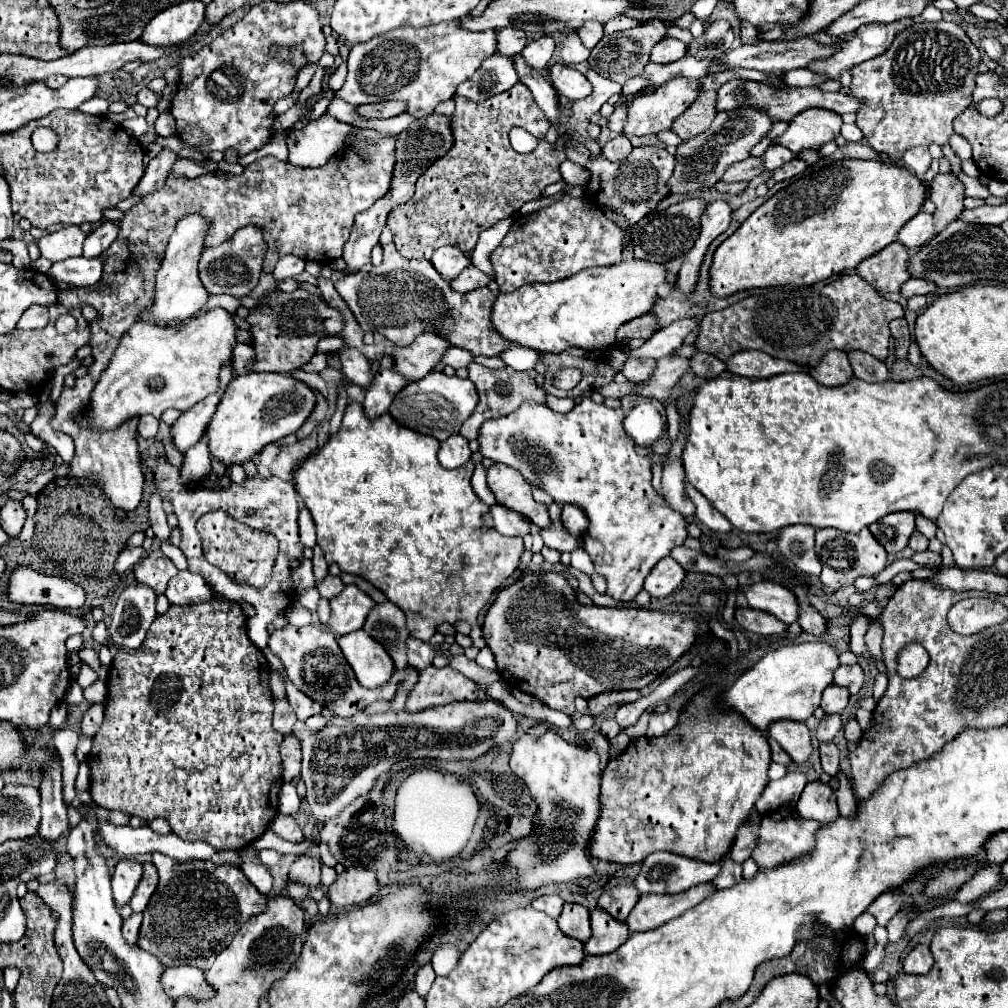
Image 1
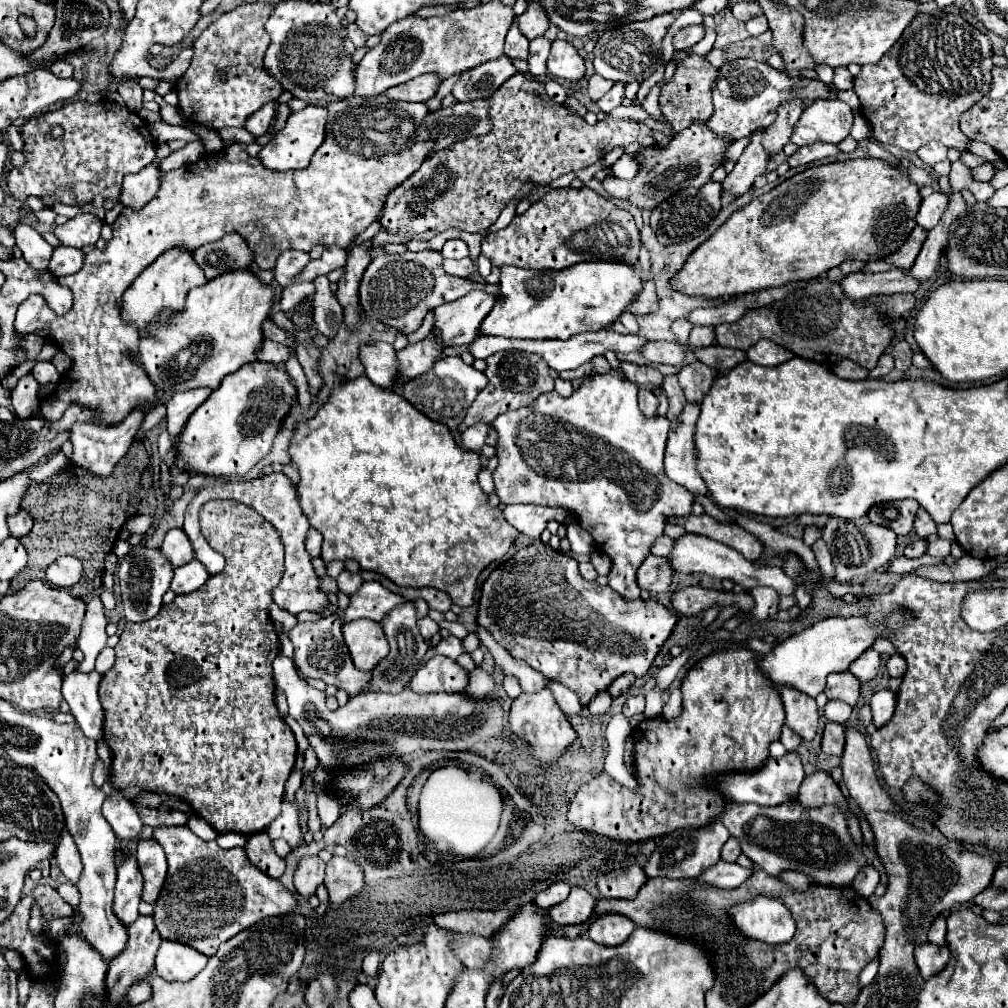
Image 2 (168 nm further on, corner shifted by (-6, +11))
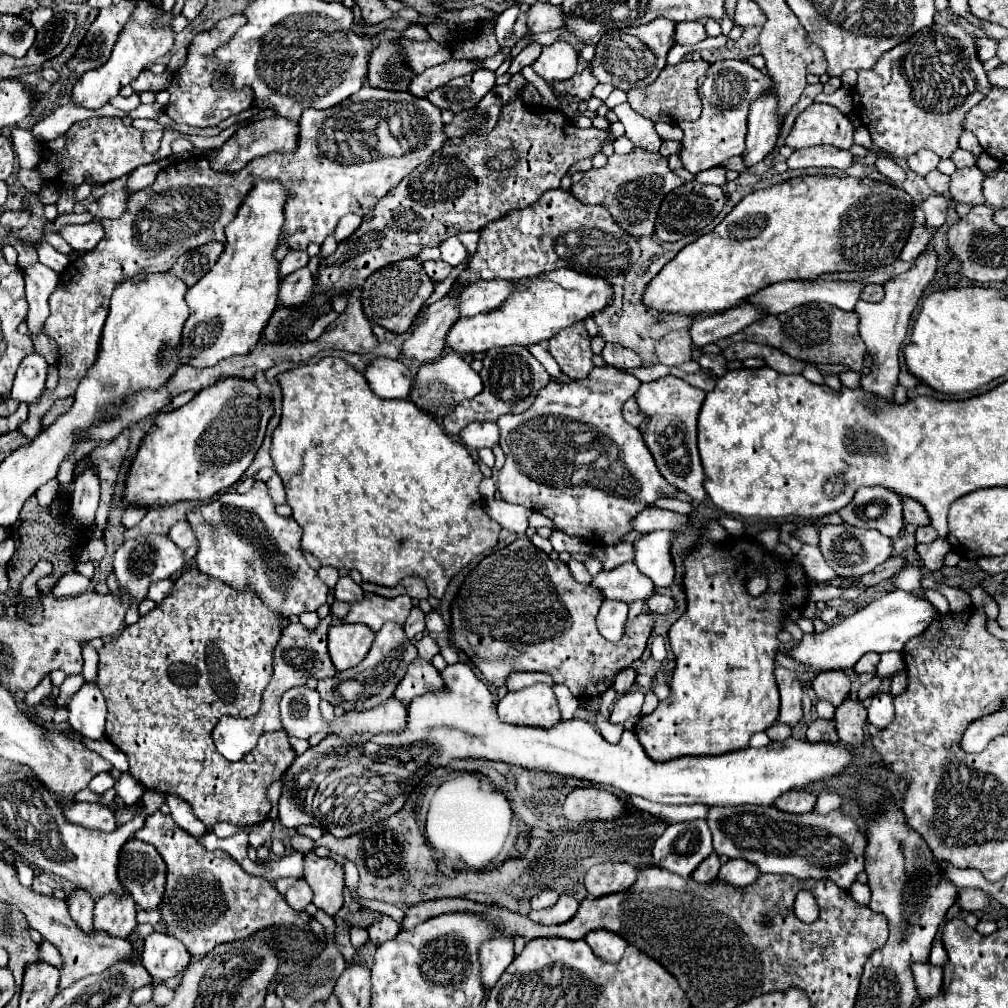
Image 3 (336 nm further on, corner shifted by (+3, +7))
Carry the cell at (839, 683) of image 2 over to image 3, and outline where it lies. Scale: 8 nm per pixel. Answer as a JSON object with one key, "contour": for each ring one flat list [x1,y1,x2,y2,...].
{"contour":[[843,672,843,676,815,676,811,686,813,686,817,698,829,700,833,706,841,706,845,702,845,698,849,698,851,680,845,672]]}

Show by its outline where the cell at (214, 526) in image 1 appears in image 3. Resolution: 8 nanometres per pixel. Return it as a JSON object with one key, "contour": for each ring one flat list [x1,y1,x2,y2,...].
{"contour":[[185,570,177,580,175,580,175,586,173,586,173,592,161,602,157,604,149,614,141,616,137,624,133,626,125,626,123,632,119,634,119,638,113,638,109,642,105,642,105,646,99,650,99,672,97,672,97,686,101,688,103,696,105,696,105,702,107,702,107,722,105,722,105,738,115,744,127,758,129,758,129,774,139,782,143,784,145,788,149,790,157,790,161,794,175,794,179,798,183,798,185,802,191,804,195,816,205,822,207,828,213,828,217,822,229,822,229,824,235,824,235,826,251,826,251,824,261,824,267,820,269,816,269,810,271,810,271,804,267,800,267,788,273,780,277,780,279,776,283,776,289,768,289,764,293,764,295,760,295,752,289,744,289,738,287,738,287,732,285,730,277,730,277,732,263,732,259,742,257,742,257,748,253,752,249,752,243,760,239,762,229,762,225,760,213,740,211,740,211,732,213,732,213,726,217,724,219,716,241,716,241,718,249,718,249,716,255,716,259,712,259,706,261,706,261,694,265,690,265,686,269,684,271,680,271,672,273,672,273,648,277,644,281,636,281,630,279,630,279,614,277,612,271,612,269,608,265,608,265,604,261,604,261,598,253,592,253,590,243,590,243,592,237,592,235,588,229,588,227,584,221,584,221,580,217,578,209,578,205,574,201,574,199,570]]}

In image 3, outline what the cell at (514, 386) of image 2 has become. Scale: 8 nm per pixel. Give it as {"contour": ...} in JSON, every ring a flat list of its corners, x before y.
{"contour":[[509,346,509,348,493,348,485,352,483,358,483,370,479,372,483,380,483,392,479,392,475,398,465,400,443,418,443,428,449,436,457,436,467,424,479,420,479,422,495,422,499,416,507,412,525,412,537,398,537,392,551,382,551,376,547,370,539,364,539,360,523,346]]}

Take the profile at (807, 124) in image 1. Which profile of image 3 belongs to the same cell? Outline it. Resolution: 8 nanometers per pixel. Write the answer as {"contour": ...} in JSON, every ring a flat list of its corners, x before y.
{"contour":[[811,104,797,116,785,144,793,150,817,144,831,144,835,148,849,150,853,144,853,126,835,106]]}

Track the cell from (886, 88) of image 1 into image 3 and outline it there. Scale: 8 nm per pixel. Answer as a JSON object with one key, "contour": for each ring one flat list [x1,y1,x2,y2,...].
{"contour":[[935,22,909,36,909,40,897,44,897,48,885,52,885,56,881,56,869,72,859,72,857,86,853,88,853,114,869,130,875,148,893,158,909,158,921,148,933,150,941,158,951,158,959,148,957,142,963,132,961,122,965,114,979,104,989,90,991,84,987,80,987,72,981,60,977,60,975,38,959,24]]}

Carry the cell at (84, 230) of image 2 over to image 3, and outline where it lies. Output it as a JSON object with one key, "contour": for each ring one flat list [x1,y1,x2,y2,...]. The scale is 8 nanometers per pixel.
{"contour":[[89,222,89,224,67,224,59,230,61,238,77,252,87,252,87,250,93,250,101,238,105,236,103,232,103,226,99,222]]}

